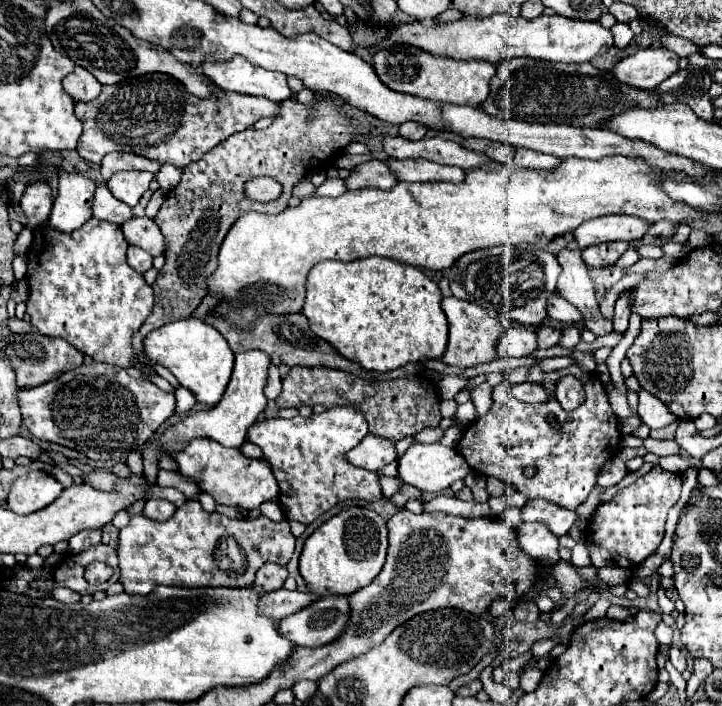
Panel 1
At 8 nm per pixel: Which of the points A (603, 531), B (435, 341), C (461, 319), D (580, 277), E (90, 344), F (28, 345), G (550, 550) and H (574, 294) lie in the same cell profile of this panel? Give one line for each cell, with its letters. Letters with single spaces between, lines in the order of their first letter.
A
B
C
D H
E
F
G

